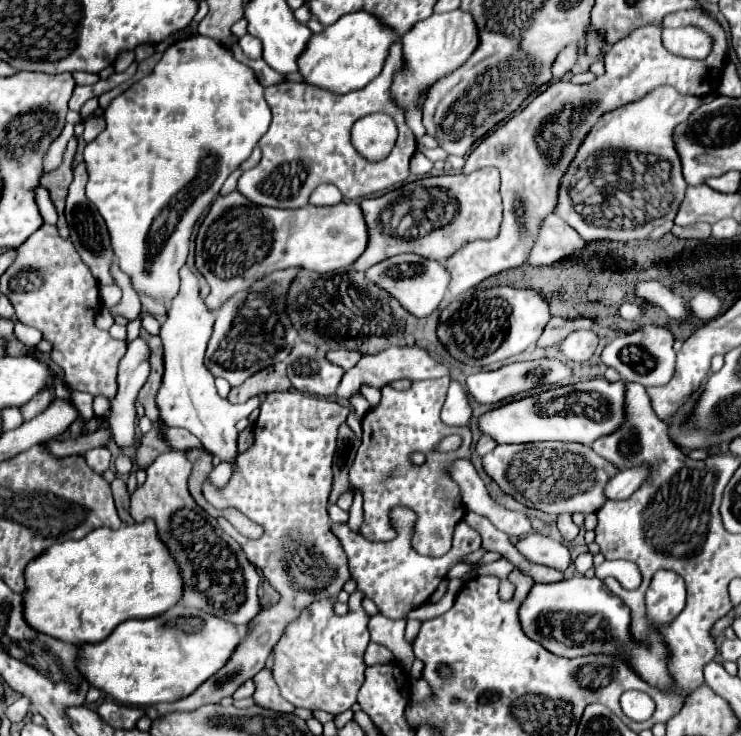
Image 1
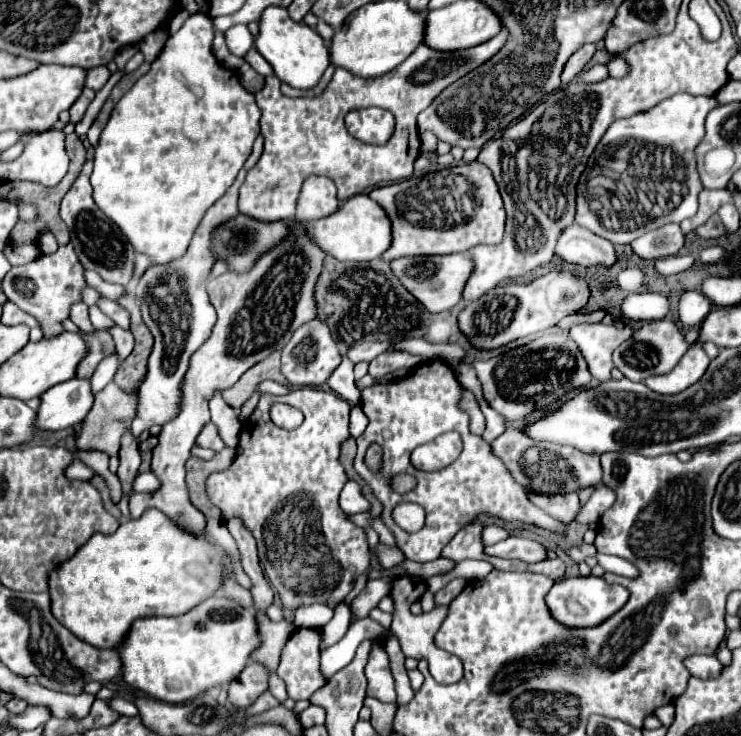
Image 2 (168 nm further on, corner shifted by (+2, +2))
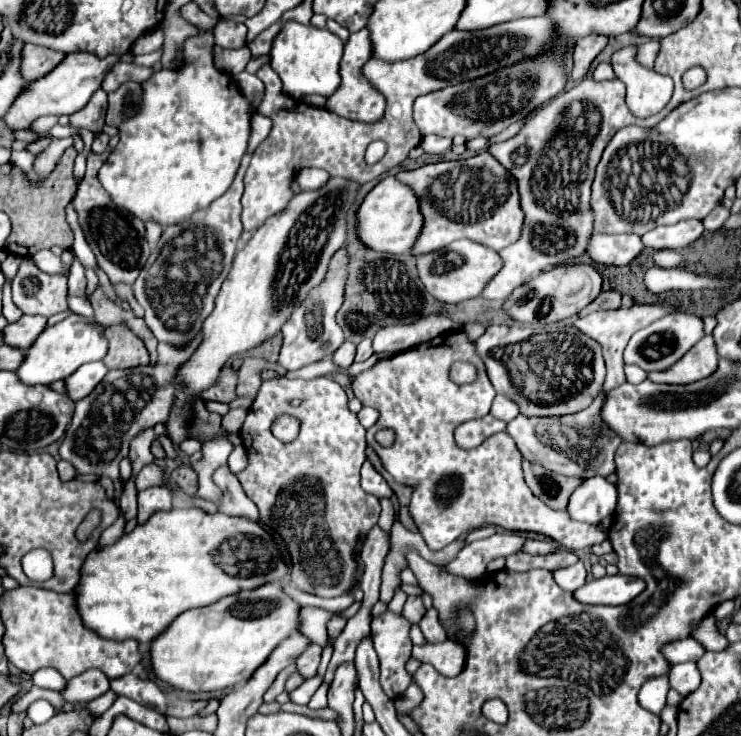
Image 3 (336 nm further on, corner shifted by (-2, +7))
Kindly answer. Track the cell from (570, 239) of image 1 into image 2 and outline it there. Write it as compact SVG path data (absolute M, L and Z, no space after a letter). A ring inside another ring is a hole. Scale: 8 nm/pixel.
M569 225L557 245L555 245L555 255L565 259L567 263L577 263L577 265L607 265L611 267L615 263L615 247L611 241L597 237L595 233L579 227L579 225Z

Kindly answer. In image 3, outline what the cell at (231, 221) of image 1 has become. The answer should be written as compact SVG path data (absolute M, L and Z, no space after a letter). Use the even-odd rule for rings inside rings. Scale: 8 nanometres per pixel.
M395 176L383 178L363 200L357 212L357 232L365 246L389 252L389 254L409 254L423 230L423 214L419 210L419 198L411 186L399 182Z

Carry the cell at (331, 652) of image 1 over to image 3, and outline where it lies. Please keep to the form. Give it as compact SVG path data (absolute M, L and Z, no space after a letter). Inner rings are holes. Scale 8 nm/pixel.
M311 644L311 646L299 656L299 660L297 660L295 664L297 664L299 674L301 674L303 678L313 678L313 676L317 674L317 666L319 666L319 662L321 662L321 652L323 652L321 646Z

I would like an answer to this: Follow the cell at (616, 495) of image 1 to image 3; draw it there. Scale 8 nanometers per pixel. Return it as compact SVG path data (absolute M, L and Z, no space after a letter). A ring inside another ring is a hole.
M593 476L583 480L571 494L567 504L567 514L571 520L599 524L603 518L611 516L617 506L617 486L603 476Z

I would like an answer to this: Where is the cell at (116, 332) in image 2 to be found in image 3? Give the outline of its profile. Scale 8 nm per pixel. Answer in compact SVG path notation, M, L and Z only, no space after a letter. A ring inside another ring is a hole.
M68 294L67 301L72 312L87 318L89 322L94 322L92 306L85 297L72 297L71 294Z

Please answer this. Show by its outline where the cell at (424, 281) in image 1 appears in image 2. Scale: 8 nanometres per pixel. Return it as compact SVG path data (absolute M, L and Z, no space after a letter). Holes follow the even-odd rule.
M451 253L451 255L433 255L433 257L399 257L391 261L393 275L403 283L411 295L425 305L429 313L441 313L451 309L461 299L463 283L467 275L471 275L471 259L465 253Z

